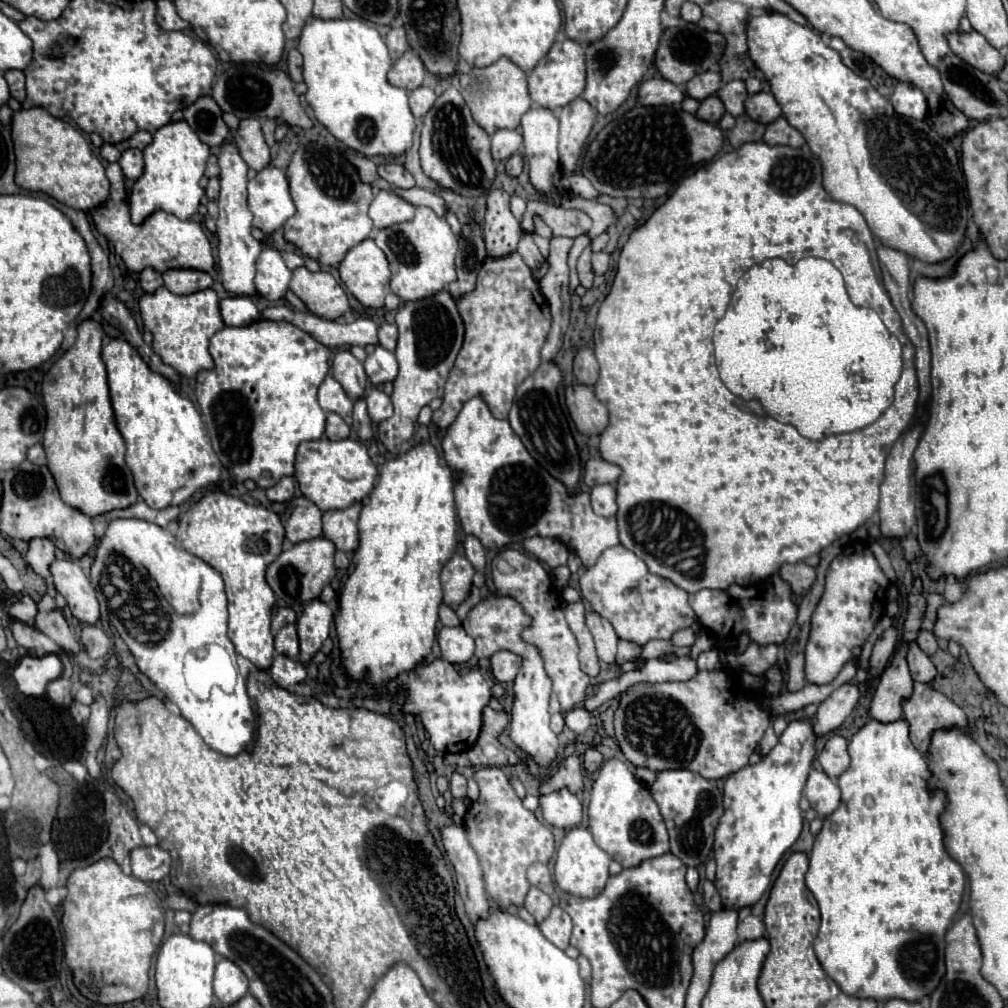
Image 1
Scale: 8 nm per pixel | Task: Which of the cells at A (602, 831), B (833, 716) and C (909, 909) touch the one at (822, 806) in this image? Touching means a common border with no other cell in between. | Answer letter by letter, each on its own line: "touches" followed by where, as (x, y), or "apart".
A: apart
B: apart
C: touches (839, 802)

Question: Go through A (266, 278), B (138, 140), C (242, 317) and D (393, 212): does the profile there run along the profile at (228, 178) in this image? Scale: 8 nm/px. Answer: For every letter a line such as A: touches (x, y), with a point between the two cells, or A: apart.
A: touches (255, 269)
B: apart
C: touches (242, 294)
D: apart

